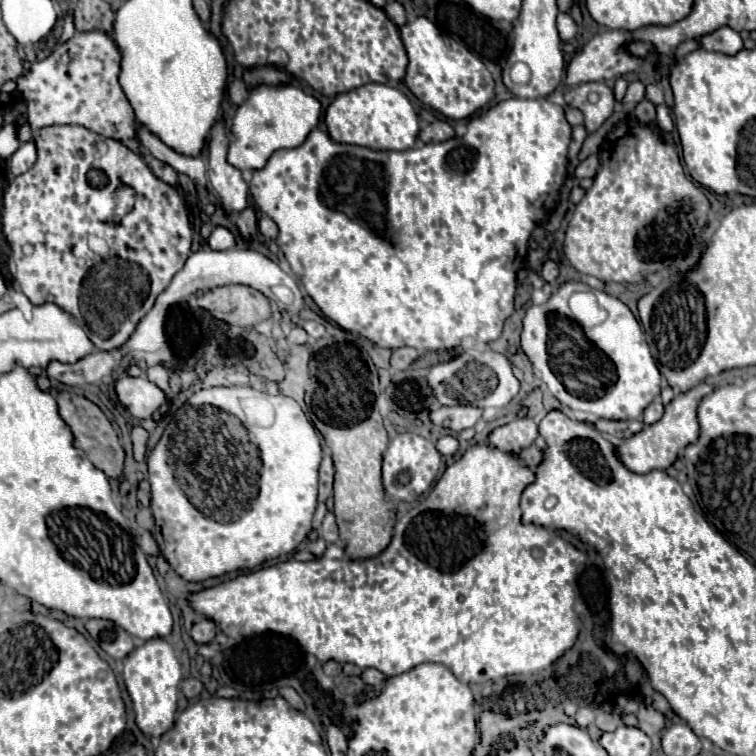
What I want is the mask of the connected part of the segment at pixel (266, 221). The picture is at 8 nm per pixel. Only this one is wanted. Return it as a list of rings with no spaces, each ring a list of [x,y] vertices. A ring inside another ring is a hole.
[[[260,214],[260,218],[258,218],[258,230],[260,230],[260,234],[262,234],[264,238],[268,238],[268,240],[274,240],[274,238],[278,236],[278,226],[276,226],[276,222],[270,220],[266,214]]]

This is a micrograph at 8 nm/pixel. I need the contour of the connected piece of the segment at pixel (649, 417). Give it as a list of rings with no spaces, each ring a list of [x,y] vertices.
[[[654,400],[646,410],[644,410],[644,424],[654,424],[662,418],[664,414],[664,406],[660,400]]]

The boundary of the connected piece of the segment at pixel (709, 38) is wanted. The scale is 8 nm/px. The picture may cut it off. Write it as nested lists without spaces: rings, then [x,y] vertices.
[[[718,28],[710,34],[700,36],[700,46],[710,52],[724,52],[724,54],[736,54],[742,50],[742,38],[732,28]]]

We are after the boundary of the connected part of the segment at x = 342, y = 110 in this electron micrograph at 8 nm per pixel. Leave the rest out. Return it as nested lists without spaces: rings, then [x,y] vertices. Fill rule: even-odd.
[[[364,84],[338,94],[324,112],[328,136],[338,144],[358,144],[374,150],[406,150],[418,140],[418,114],[410,100],[386,84]]]

